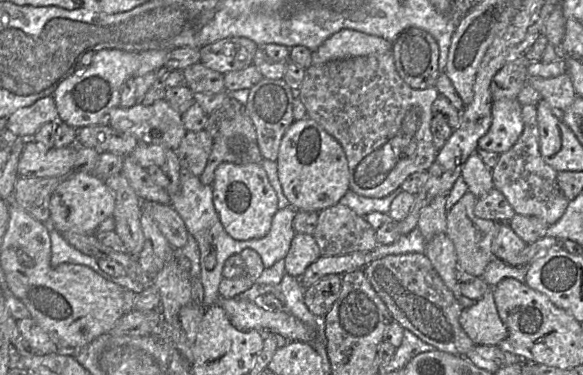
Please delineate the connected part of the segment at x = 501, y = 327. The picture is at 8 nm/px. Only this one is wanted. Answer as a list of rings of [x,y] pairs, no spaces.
[[[492,290],[461,312],[459,322],[465,333],[476,345],[498,345],[508,331],[495,305]]]

